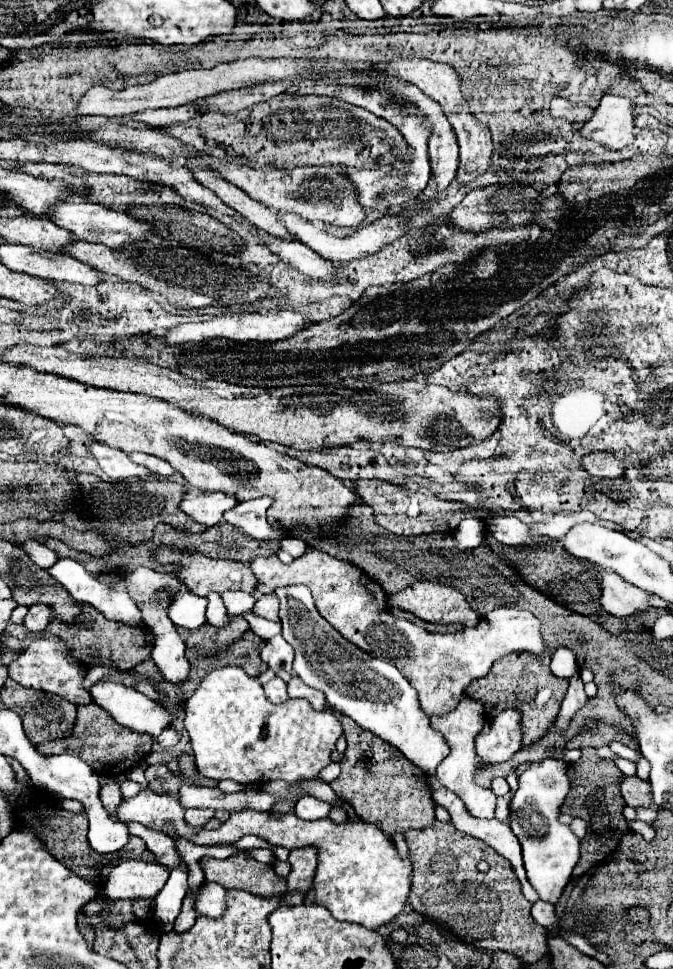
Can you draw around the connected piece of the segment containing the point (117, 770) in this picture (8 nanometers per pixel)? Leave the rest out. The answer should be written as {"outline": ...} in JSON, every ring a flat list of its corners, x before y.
{"outline":[[90,702,86,706,78,706,78,712,94,712,92,722,86,720,84,714,80,714,76,730,72,736,64,740,54,740,54,742,44,742,38,746,38,752,52,756,52,754,76,754,80,756,88,766,92,766,100,776,110,776,118,778,128,774,136,764,140,764,152,750,152,736,128,730,126,726,118,724,104,708,98,708,98,704]]}

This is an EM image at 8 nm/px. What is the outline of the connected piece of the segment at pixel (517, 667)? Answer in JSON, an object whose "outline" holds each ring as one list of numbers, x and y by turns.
{"outline":[[512,652,510,656,502,656,502,660,496,660,488,676,472,680,472,684,468,684,466,688,466,694,484,704,486,718,494,718,506,708,518,708,522,712,524,746,532,744,540,736,544,736,544,732,554,722,568,688,568,680,554,678,548,664,550,652,546,656,526,656,520,652]]}

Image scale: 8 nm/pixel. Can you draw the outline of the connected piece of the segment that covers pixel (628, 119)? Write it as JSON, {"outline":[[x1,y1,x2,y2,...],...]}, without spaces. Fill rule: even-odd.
{"outline":[[604,96,592,118,580,126,580,136,608,150,622,150,634,142,634,114,628,98]]}

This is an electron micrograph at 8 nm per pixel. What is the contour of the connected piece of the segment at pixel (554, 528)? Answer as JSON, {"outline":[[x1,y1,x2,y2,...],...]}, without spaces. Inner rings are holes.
{"outline":[[582,510,582,512,570,512,570,514,552,514,548,516,544,522,538,522,534,526,534,536,548,536,548,538,562,538,574,524,580,524,580,522,600,522,602,526,606,528,612,528,612,530,622,530,618,524,614,522,604,522,604,520,598,520,592,512,588,510]]}

